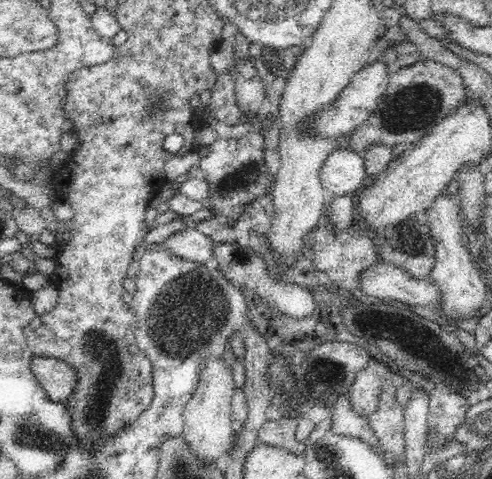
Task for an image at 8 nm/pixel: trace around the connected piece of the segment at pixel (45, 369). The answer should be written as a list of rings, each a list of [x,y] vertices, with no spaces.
[[[34,356],[30,362],[31,372],[35,375],[37,382],[42,386],[47,397],[52,402],[64,403],[72,394],[74,384],[77,382],[76,370],[72,370],[64,361]]]

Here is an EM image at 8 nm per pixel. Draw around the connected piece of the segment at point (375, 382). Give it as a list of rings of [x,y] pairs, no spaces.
[[[368,367],[356,374],[353,385],[350,388],[350,401],[352,409],[362,417],[369,417],[380,400],[381,381],[376,372]]]

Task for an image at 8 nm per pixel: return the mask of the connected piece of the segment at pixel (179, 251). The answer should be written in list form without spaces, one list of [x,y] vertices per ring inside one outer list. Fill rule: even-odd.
[[[189,228],[172,234],[163,246],[169,249],[173,256],[205,265],[214,258],[215,241],[196,229]]]

